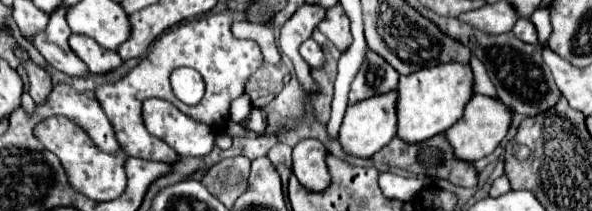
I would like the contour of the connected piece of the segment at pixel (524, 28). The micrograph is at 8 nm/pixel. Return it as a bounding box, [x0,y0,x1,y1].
[513,19,537,43]

